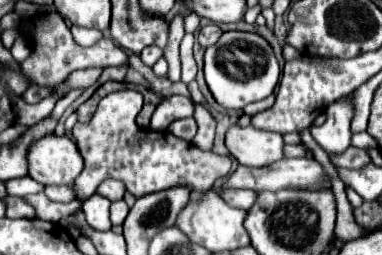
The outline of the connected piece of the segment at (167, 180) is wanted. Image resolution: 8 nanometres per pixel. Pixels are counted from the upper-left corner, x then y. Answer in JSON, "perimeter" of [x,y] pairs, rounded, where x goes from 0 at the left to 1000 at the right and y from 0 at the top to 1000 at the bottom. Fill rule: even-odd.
{"perimeter":[[[327,349],[272,380],[230,490],[199,482],[194,537],[220,616],[220,671],[194,710],[194,741],[209,780],[236,773],[251,733],[283,702],[319,702],[330,741],[351,765],[387,765],[455,725],[497,725],[503,749],[545,749],[571,702],[602,678],[602,624],[555,592],[529,592],[513,569],[455,537],[440,514],[372,514],[356,490],[356,451],[369,435],[377,388],[359,357]]]}

